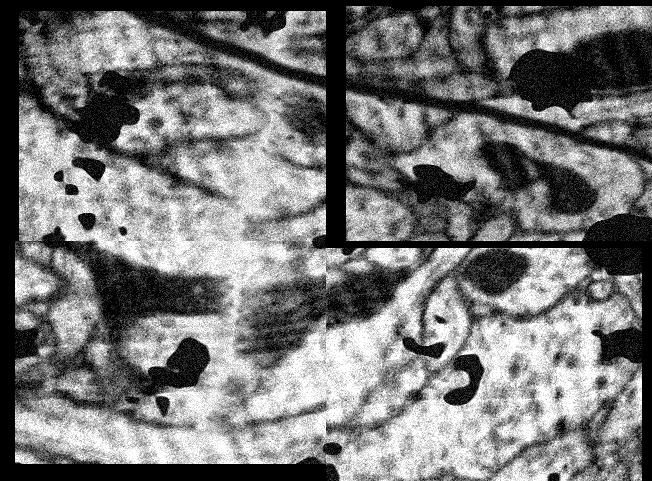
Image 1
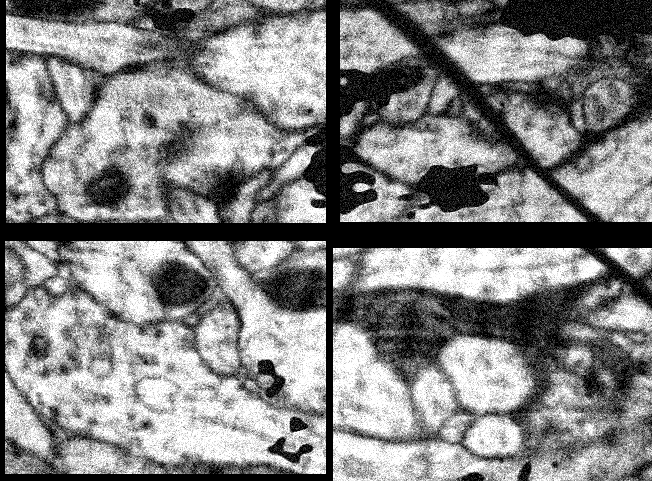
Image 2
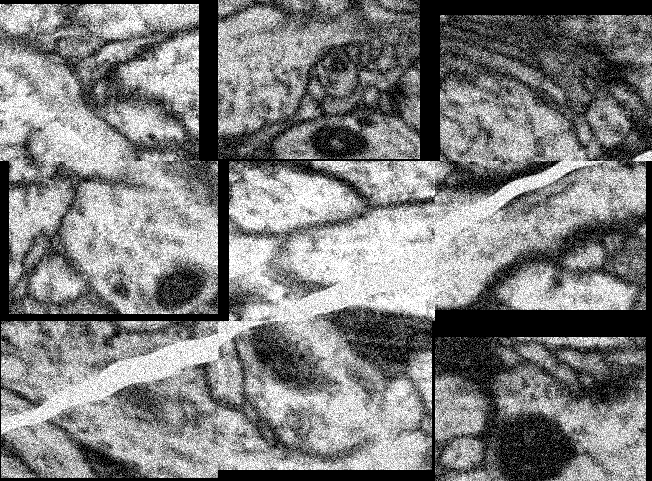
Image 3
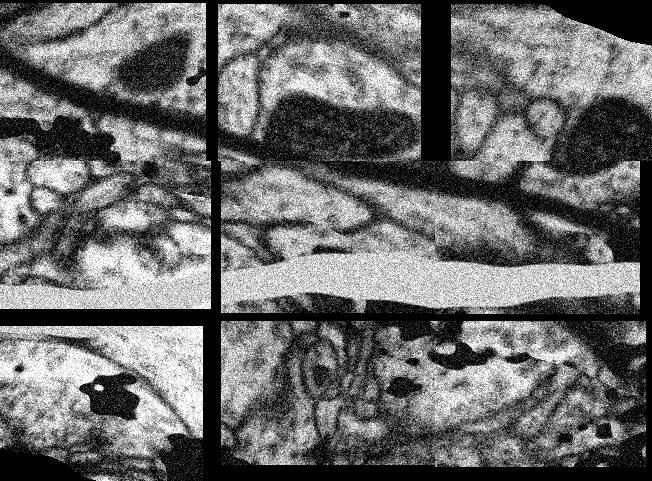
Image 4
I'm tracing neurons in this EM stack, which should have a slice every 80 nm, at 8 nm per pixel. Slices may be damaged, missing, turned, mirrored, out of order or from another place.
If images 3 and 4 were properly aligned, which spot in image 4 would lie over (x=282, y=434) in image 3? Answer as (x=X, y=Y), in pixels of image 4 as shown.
(x=295, y=53)

